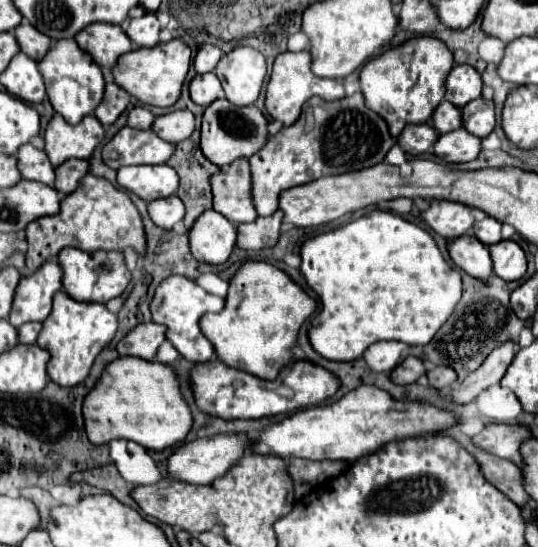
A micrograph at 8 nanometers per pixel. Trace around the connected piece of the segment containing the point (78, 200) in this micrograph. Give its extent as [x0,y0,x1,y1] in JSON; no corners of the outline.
[27,175,145,273]

